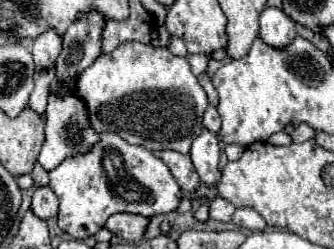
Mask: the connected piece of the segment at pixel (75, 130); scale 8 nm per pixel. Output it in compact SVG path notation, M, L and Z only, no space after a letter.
M56 94L48 96L48 106L46 106L46 140L38 156L38 164L44 170L56 168L60 160L76 154L76 152L86 152L94 142L96 142L96 132L88 124L88 112L84 108L82 100L76 100L76 96L66 96L58 98Z

